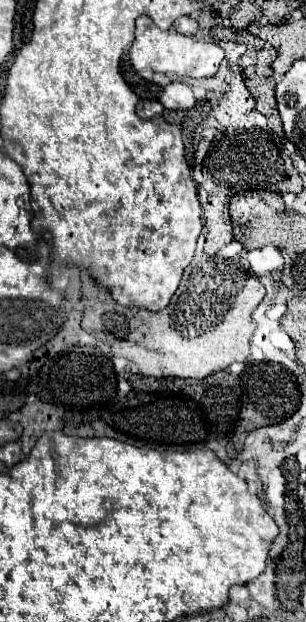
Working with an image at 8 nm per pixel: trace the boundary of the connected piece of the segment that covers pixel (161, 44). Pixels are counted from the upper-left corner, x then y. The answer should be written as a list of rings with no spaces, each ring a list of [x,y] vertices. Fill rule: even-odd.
[[[140,16],[136,20],[136,40],[130,48],[130,60],[132,66],[140,72],[144,68],[150,68],[154,72],[162,74],[176,74],[176,76],[188,76],[188,78],[208,78],[218,72],[218,66],[224,58],[224,50],[214,42],[194,42],[192,38],[160,30],[148,16]]]

